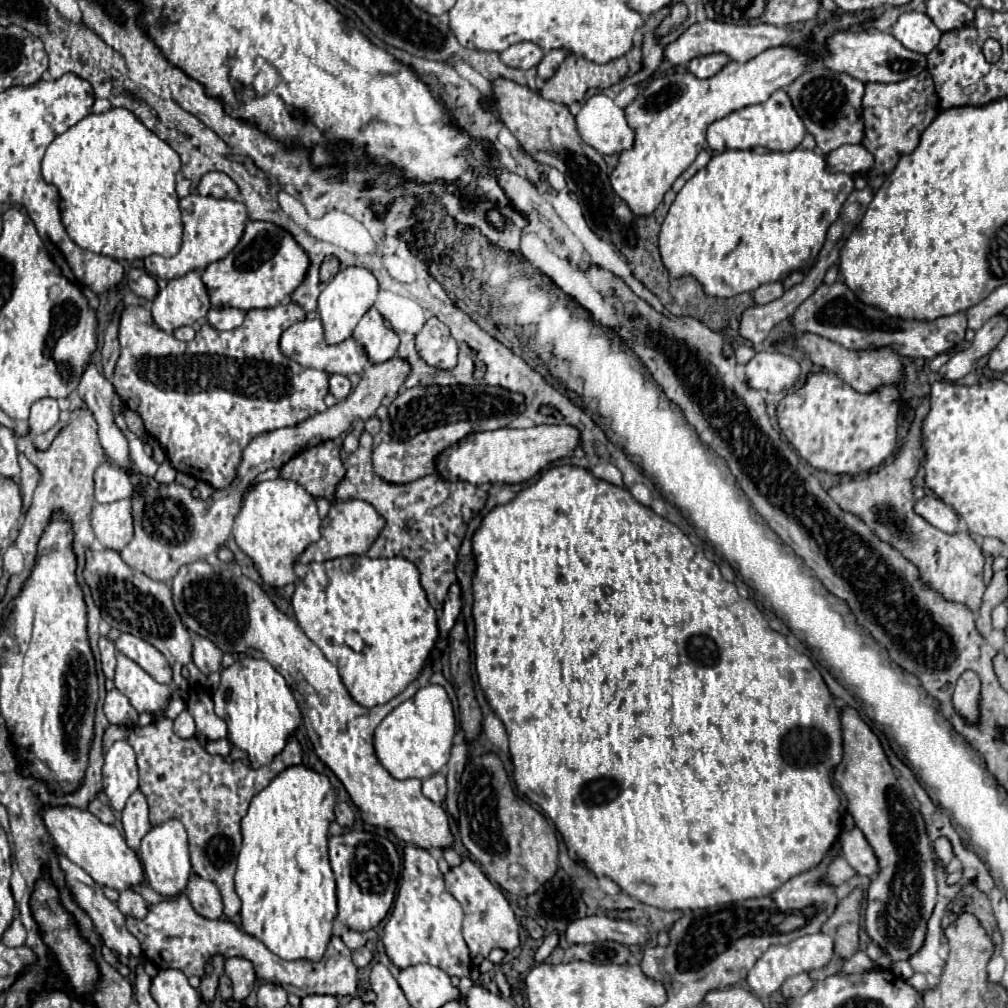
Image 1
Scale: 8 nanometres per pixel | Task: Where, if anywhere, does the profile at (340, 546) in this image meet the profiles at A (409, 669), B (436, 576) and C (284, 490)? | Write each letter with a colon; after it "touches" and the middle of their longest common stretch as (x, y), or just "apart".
A: touches (337, 557)
B: touches (373, 508)
C: touches (312, 542)

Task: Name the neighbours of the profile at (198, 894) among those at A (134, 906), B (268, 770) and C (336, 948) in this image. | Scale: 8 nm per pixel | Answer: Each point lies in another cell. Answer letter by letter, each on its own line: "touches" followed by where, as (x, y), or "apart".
A: apart
B: touches (217, 888)
C: touches (205, 917)

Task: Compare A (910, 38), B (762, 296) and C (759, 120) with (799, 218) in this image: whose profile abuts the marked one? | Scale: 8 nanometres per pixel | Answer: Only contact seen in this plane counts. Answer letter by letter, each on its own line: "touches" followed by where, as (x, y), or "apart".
A: apart
B: touches (765, 283)
C: touches (737, 149)

